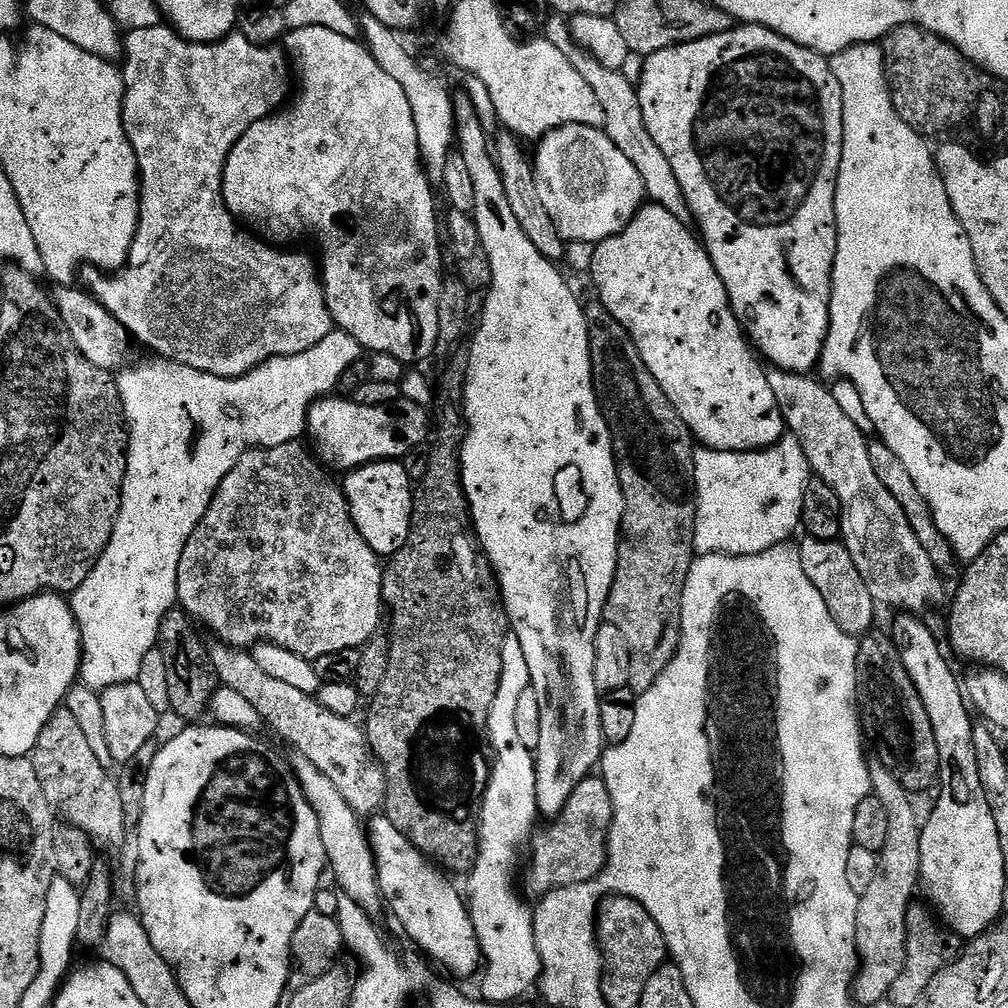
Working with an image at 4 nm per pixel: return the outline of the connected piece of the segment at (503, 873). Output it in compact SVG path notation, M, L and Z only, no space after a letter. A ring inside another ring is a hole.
M509 634L502 646L502 676L498 682L498 694L494 694L494 706L490 706L488 715L486 740L490 748L496 751L496 761L491 761L488 788L478 809L476 865L466 876L466 903L474 922L474 934L480 943L484 967L479 977L478 996L494 1006L522 999L531 988L533 991L537 987L540 978L540 955L532 926L534 912L524 905L525 897L512 889L516 855L523 844L525 847L529 843L534 832L532 826L538 821L536 758L533 752L526 750L526 746L522 746L515 722L518 698L531 682L530 666L526 666L526 654L522 654L522 642Z

